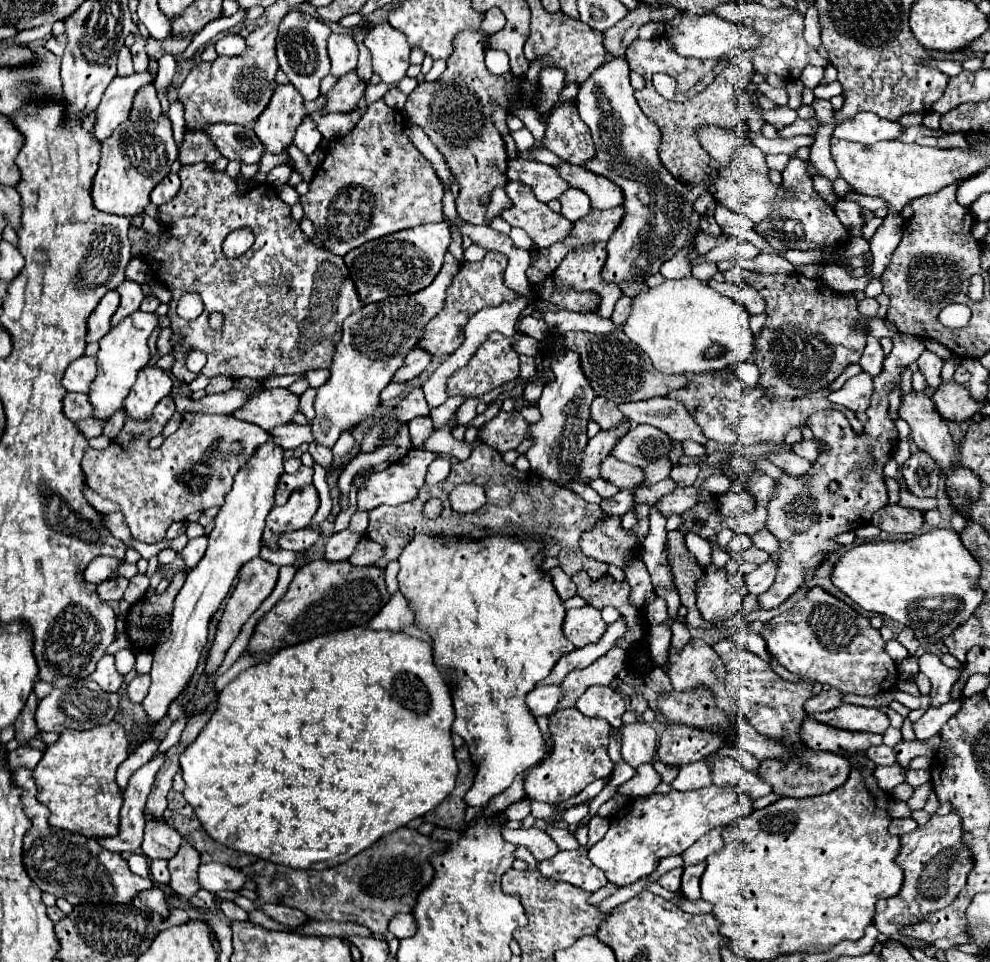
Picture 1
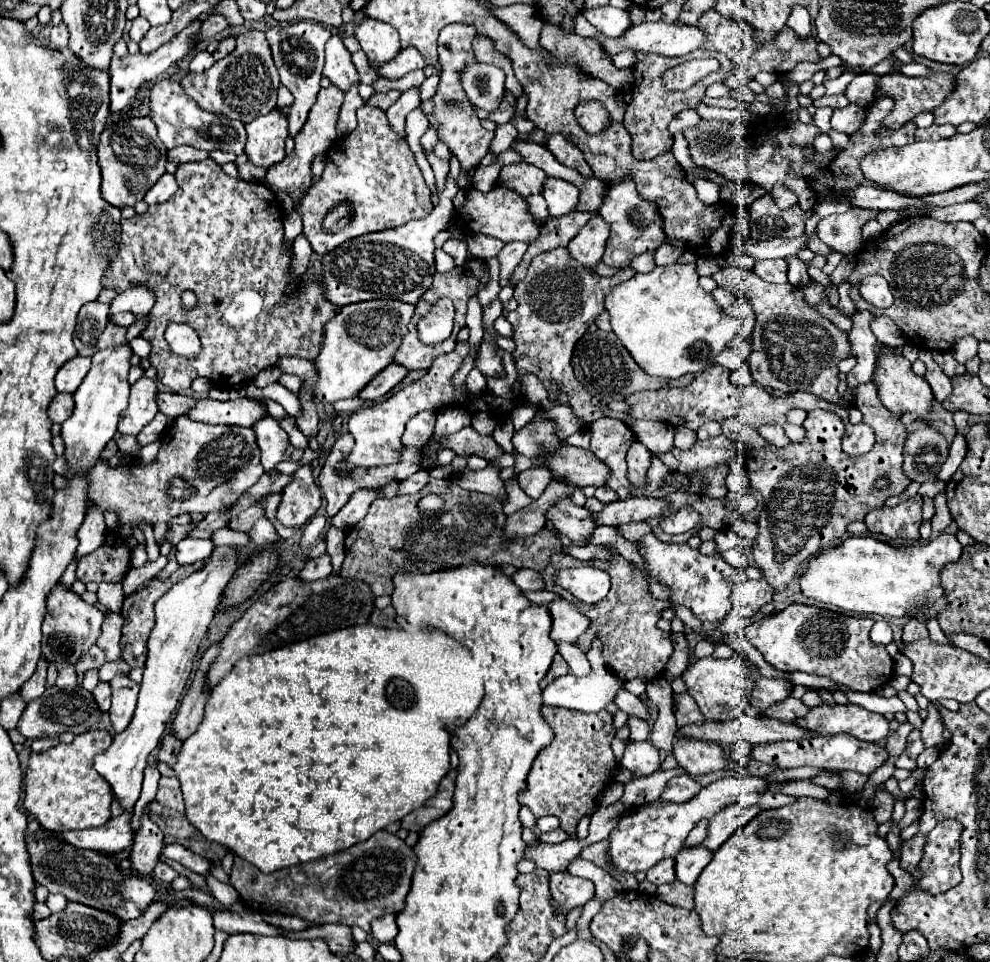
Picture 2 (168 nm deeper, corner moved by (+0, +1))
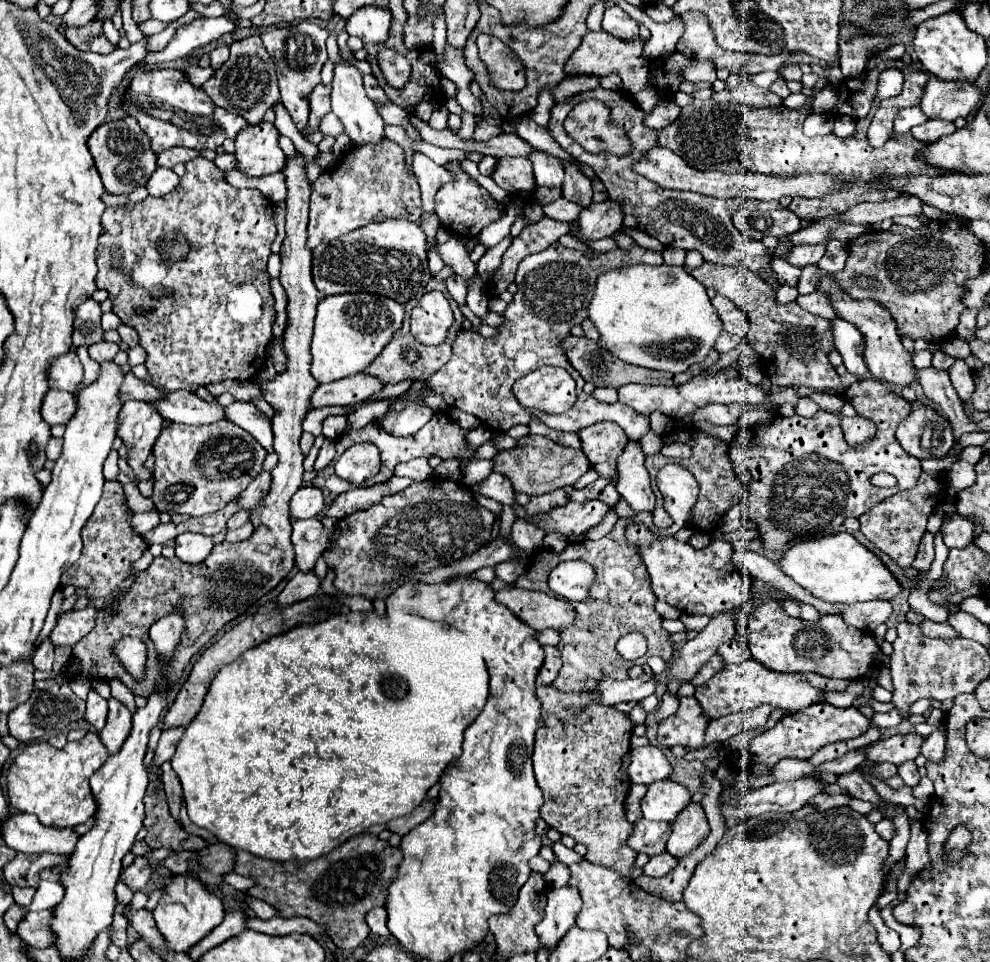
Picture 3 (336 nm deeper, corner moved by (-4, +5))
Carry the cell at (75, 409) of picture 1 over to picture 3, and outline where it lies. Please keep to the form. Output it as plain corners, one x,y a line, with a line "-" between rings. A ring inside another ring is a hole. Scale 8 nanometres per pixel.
50,389
42,401
42,417
48,425
66,425
76,413
76,399
68,391

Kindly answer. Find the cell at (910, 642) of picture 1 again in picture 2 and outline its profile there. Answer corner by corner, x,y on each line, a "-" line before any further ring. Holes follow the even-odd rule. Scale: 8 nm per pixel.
908,621
906,627
904,627
904,633
902,633
902,641
918,641
918,639
926,639
928,637
928,629
924,625
920,625
918,621

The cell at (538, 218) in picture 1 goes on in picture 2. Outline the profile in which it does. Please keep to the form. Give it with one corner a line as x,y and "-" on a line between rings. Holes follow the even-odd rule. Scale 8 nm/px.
496,185
488,193
468,187
456,195
454,205
456,205
456,225
464,231
468,231
468,227
470,227
470,231
482,231
490,237
502,239
504,243
508,243
508,241
534,243
540,237
542,223
532,217
526,199
520,193
516,193
514,189
508,189
504,185

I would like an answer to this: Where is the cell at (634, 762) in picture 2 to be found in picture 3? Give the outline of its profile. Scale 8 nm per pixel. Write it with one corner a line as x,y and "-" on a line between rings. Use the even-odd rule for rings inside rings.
654,745
634,747
630,755
632,761
628,765
628,777
632,783
642,783
648,787
656,781
666,781
672,777
674,769
660,747

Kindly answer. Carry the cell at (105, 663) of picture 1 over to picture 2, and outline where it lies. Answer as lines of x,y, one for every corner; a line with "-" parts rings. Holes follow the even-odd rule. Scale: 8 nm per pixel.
98,683
98,687
92,691
94,699
98,701
100,709
106,713
110,709
110,701
112,701
112,689
110,689
110,683

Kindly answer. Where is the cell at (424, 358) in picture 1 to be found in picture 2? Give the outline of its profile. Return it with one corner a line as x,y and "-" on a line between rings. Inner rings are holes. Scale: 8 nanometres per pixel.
388,365
388,369
380,371
368,385
368,389
364,389
364,393
360,393
362,399
366,401
378,401
380,397
384,397
386,393
390,393
410,371
404,365

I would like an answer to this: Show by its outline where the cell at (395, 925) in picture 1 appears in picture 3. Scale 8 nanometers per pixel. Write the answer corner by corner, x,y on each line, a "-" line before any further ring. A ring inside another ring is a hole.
374,907
374,909
370,909
368,915
366,915
366,923
368,923
368,927
370,927
370,931
372,931
374,935
386,937
386,939
390,937
388,927
386,927
386,909
384,909
384,907

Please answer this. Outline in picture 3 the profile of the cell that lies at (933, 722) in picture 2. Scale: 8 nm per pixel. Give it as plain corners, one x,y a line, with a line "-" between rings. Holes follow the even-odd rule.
932,733
932,735
926,737
926,741
924,741
924,751
922,751
922,755
924,755
928,761
942,763
942,761
944,761
944,745
946,745
946,737
940,735
940,733

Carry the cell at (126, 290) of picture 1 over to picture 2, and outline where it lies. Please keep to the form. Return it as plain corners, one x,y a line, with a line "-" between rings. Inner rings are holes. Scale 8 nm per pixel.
112,321
106,325
106,329
104,329
104,333
100,335
100,339
98,339
98,349
104,349
104,347
108,347
108,345
122,345
124,341
126,341
126,333
128,333
128,329
126,327
120,327
120,325
114,325

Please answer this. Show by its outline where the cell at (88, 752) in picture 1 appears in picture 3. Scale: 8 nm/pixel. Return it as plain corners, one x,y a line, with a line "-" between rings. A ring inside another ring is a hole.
88,733
84,739
66,743
64,749
54,749
48,743
28,745
10,765
6,773
8,801
20,813
34,813
46,827
74,827
96,813
96,801
90,793
90,777
104,765
108,751
100,745
96,733

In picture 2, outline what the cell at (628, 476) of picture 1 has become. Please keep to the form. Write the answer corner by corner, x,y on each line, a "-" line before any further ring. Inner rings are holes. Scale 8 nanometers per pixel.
566,445
564,449
560,449
560,453
546,457
542,463
556,477
564,477
566,481
572,481
578,487
584,487
584,485
602,487
606,485
612,473
612,469
604,465
592,451
578,449
572,445

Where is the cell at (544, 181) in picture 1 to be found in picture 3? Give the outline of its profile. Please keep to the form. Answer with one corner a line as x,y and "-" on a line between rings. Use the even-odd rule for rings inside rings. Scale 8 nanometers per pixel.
500,157
494,167
492,179
508,193
534,189
532,163
526,157

